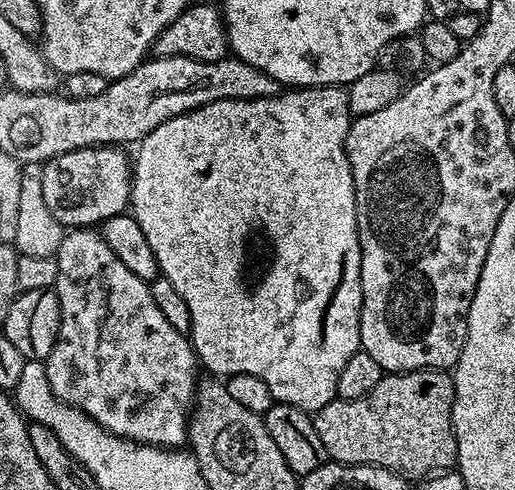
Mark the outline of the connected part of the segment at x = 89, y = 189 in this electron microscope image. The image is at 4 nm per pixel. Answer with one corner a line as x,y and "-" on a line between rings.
115,145
78,147
76,151
61,153
42,164
41,186
43,186
45,192
45,205
49,205
49,213
53,213
53,217
57,217
57,221
62,223
64,228
94,228
96,225
102,225
109,217
122,215
128,210
131,202
133,167
129,162
129,155
126,155
123,151
126,150

